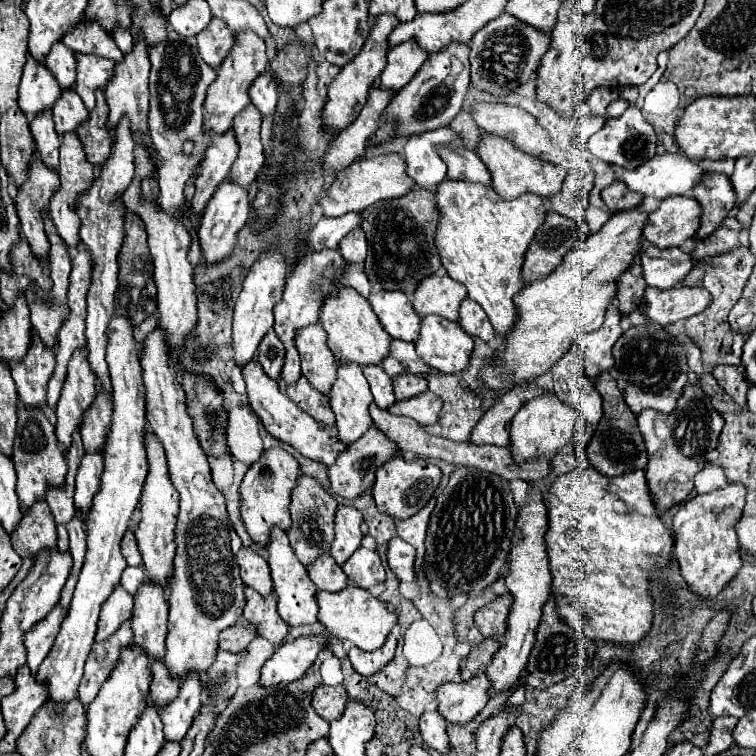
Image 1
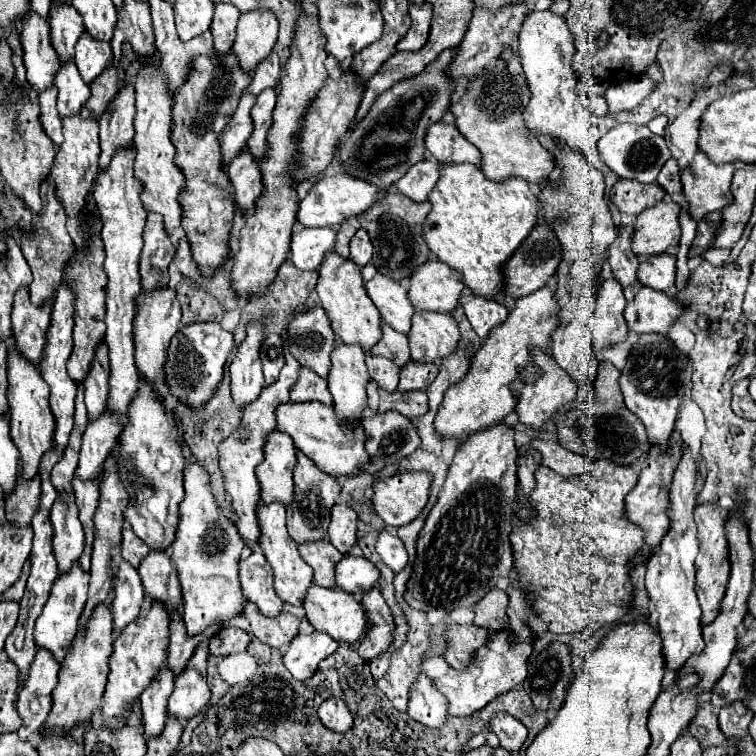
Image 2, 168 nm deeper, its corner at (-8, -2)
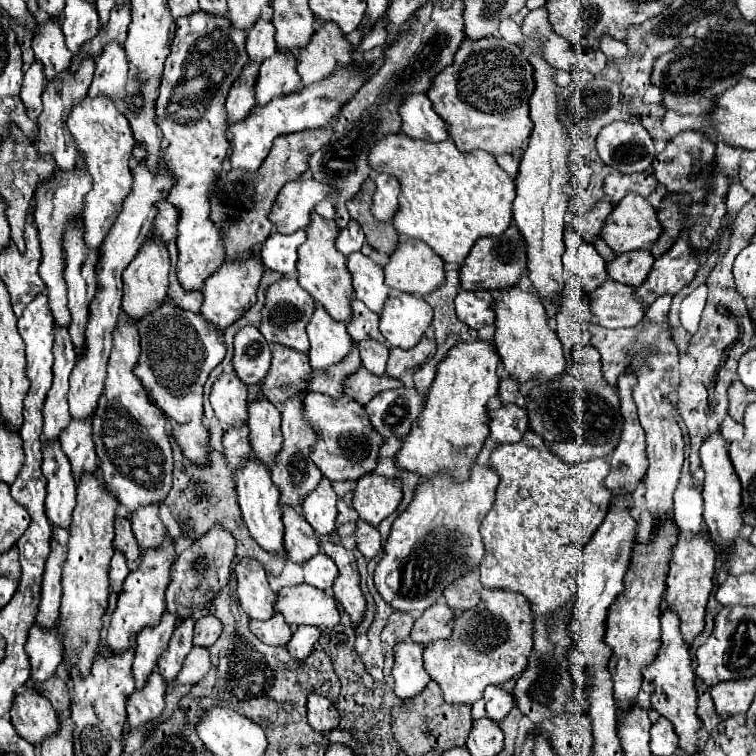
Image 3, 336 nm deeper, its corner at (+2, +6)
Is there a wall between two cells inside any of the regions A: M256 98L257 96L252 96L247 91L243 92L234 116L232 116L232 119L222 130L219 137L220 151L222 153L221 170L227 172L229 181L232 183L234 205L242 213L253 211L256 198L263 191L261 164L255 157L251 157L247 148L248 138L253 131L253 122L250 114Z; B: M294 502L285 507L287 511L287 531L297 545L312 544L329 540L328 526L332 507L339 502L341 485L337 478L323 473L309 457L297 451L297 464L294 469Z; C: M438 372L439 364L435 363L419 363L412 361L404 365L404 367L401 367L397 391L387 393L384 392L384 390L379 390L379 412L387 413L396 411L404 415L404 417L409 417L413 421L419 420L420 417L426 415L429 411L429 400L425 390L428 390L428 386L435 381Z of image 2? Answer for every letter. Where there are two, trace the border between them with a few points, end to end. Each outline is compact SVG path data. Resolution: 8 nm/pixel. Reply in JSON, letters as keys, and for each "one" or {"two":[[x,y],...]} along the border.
{"A":{"two":[[246,148],[232,161],[226,170]]},"B":"one","C":{"two":[[397,391],[411,391],[424,391]]}}

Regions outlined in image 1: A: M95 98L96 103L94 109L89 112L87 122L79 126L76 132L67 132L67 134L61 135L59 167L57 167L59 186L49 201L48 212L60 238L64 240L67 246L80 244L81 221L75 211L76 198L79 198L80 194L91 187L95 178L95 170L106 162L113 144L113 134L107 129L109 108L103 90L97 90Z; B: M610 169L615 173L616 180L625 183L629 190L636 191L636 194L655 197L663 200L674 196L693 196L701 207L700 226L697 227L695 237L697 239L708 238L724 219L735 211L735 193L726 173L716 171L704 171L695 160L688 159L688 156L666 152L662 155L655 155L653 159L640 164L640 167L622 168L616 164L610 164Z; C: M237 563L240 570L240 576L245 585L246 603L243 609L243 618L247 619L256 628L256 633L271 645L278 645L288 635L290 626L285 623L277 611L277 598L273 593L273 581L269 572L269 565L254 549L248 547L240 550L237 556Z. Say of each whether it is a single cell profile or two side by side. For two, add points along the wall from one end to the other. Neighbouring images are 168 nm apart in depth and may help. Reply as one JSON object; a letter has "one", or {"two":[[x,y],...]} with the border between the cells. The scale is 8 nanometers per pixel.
{"A":{"two":[[76,132],[75,134],[82,144],[87,160],[96,168]]},"B":{"two":[[706,171],[698,183],[690,194]]},"C":{"two":[[245,586],[256,590],[262,596],[272,592]]}}

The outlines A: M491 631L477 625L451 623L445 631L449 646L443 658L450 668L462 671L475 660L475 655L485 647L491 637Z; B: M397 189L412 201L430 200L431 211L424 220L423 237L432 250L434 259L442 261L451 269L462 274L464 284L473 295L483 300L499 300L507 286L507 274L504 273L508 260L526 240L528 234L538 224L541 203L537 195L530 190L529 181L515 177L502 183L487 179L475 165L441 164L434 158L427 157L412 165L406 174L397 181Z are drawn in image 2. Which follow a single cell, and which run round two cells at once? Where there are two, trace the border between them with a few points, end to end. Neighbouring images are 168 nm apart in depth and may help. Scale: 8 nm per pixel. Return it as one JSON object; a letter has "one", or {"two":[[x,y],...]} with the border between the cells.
{"A":"one","B":{"two":[[441,164],[439,178],[429,192],[428,199]]}}

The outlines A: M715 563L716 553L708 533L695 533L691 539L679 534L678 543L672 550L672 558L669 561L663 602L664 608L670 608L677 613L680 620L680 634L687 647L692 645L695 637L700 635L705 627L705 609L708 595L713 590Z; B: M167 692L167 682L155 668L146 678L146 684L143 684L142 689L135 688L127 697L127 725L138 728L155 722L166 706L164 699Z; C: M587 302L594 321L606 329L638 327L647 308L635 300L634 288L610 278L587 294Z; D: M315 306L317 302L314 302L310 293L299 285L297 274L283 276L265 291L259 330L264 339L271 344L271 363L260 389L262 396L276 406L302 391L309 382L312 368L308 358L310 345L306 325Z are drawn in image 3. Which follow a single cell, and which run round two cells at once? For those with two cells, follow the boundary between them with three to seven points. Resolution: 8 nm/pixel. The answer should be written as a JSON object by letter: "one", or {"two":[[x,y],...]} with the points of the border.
{"A":"one","B":"one","C":"one","D":{"two":[[271,344],[278,342],[297,350],[302,350],[307,354]]}}

